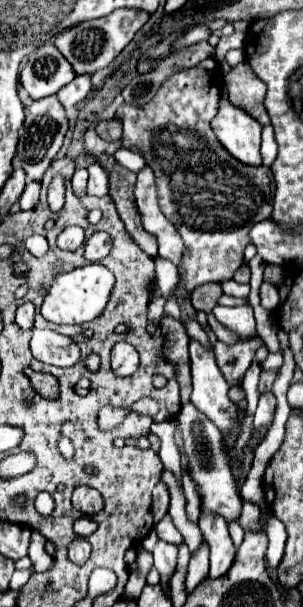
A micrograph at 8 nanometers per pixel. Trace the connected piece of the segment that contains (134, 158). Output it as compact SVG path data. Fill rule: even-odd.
M120 148L116 154L114 154L114 158L116 158L116 162L120 164L120 166L124 166L124 168L128 168L128 170L134 170L134 172L138 172L146 162L144 162L144 158L142 158L142 154L138 154L138 152L134 152L134 150L128 150L128 148Z

